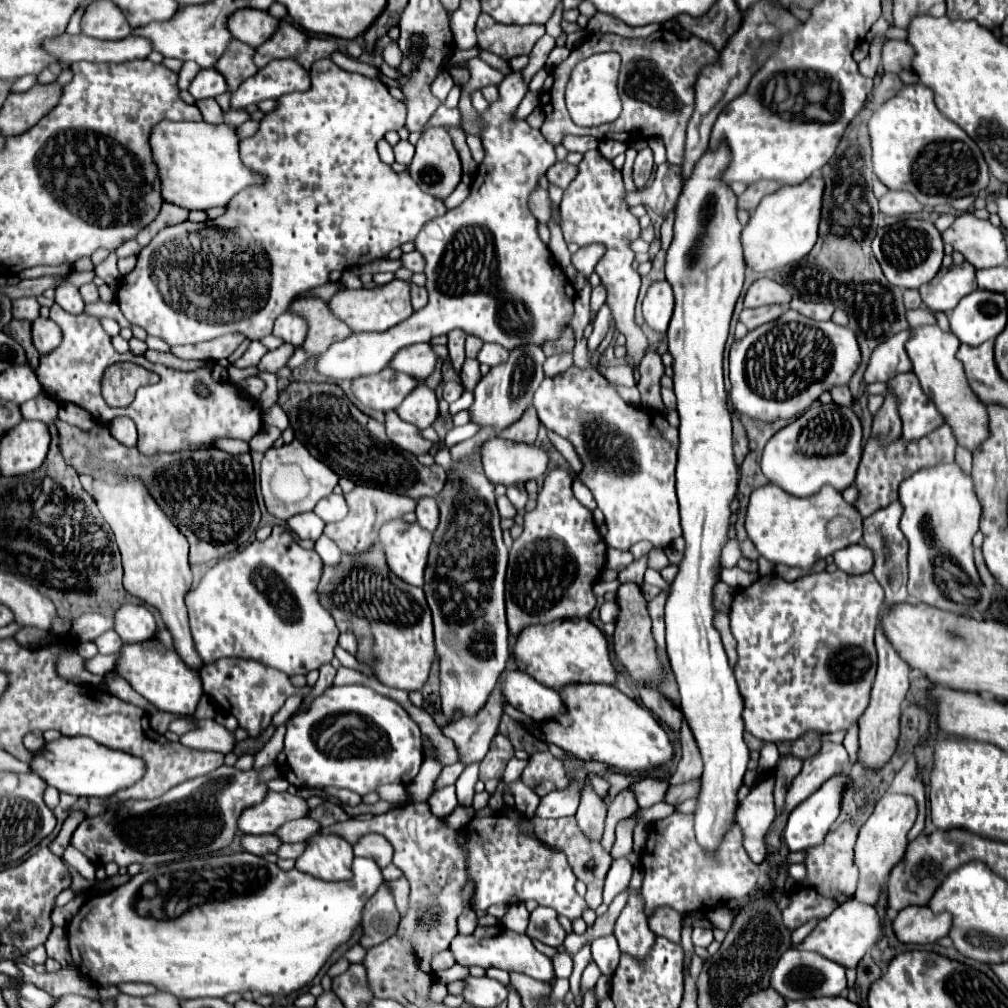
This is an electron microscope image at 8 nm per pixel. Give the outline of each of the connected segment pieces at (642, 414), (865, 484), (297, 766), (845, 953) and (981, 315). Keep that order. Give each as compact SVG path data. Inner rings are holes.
M570 367L564 373L546 377L540 383L538 391L534 393L532 405L538 413L538 419L544 423L544 427L572 441L578 455L582 457L584 469L578 477L592 491L598 507L606 517L608 533L604 541L608 549L630 551L632 545L644 539L660 547L660 545L670 545L676 537L682 535L676 489L674 489L678 431L668 425L664 413L626 405L618 397L618 393L608 387L606 379L598 371L580 369L580 367Z
M942 425L936 431L932 431L928 437L920 439L918 443L910 443L908 447L902 441L896 441L888 447L878 447L876 441L868 441L862 453L862 461L856 473L856 489L858 489L858 499L854 507L862 517L872 515L874 511L890 505L892 501L898 499L898 485L910 477L914 471L926 465L936 465L942 461L954 461L954 449L956 449L956 437L950 429L950 425Z
M346 685L346 687L328 687L322 697L314 699L312 707L306 713L294 715L288 721L284 749L276 759L280 775L294 787L308 789L350 789L358 795L376 791L376 787L386 783L410 785L422 765L422 739L416 721L392 699L376 693L364 685Z
M850 899L846 901L846 905L840 905L838 909L834 909L830 917L818 921L814 931L798 945L798 949L810 949L810 951L822 953L844 967L856 967L858 961L868 953L868 949L882 939L882 935L884 935L884 925L876 907Z
M974 291L952 309L950 331L966 345L980 345L996 339L1006 327L1006 295Z

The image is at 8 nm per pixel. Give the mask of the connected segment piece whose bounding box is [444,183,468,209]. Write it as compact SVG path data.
M460 183L460 185L454 189L454 193L444 201L444 205L446 205L448 209L452 209L452 207L456 207L458 203L462 203L466 197L468 197L468 187L466 187L464 183Z

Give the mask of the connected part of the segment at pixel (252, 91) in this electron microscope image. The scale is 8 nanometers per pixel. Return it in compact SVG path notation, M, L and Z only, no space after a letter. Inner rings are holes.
M292 59L270 61L254 77L248 77L230 99L232 109L244 109L250 103L266 99L280 99L286 93L306 91L310 87L310 75Z

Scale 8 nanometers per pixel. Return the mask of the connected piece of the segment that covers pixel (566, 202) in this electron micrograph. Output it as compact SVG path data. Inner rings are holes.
M598 151L584 153L584 159L578 165L576 179L564 191L560 213L562 213L562 233L566 243L578 243L578 245L600 243L606 247L604 257L596 265L596 273L600 275L602 285L608 289L606 303L610 305L612 315L616 319L616 329L626 337L630 365L636 367L648 347L648 341L634 321L634 307L640 291L640 275L632 269L634 253L630 251L628 243L638 237L640 225L638 219L628 211L628 205L624 203L622 173L614 169L614 165L606 161L602 153Z

